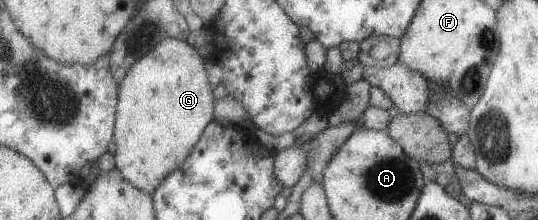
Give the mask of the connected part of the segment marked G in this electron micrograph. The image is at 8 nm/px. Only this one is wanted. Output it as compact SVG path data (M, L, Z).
M164 38L131 66L119 85L114 156L116 167L135 188L152 195L167 176L184 164L202 132L214 120L213 86L207 77L205 63L199 51L187 41Z

